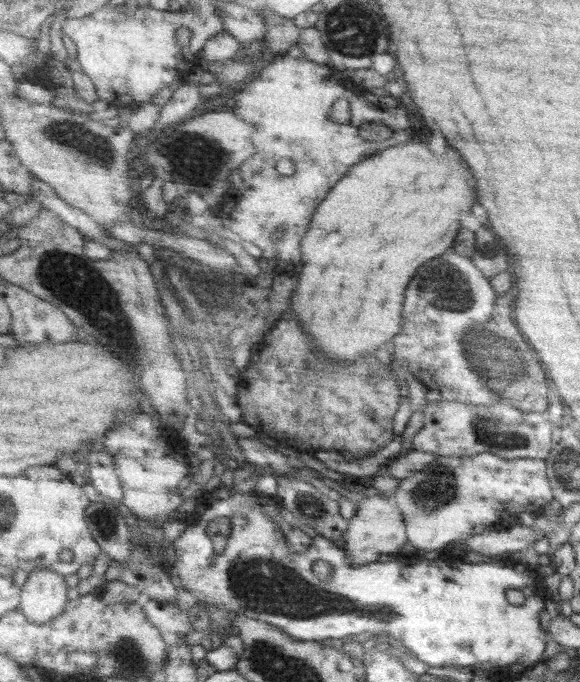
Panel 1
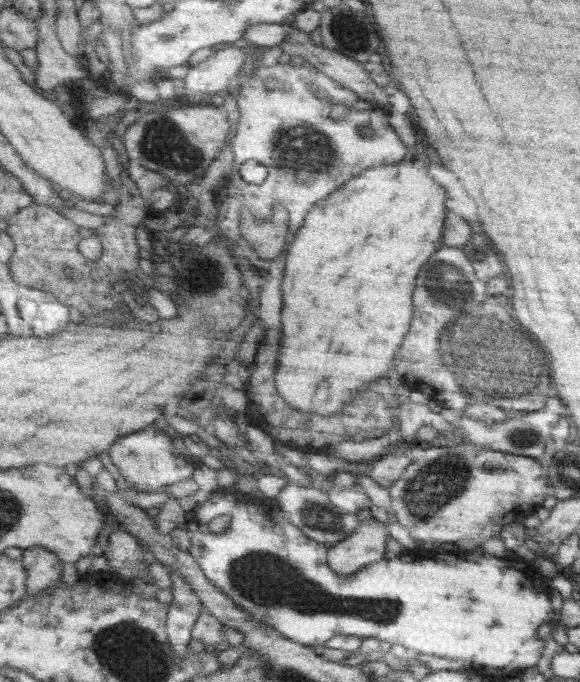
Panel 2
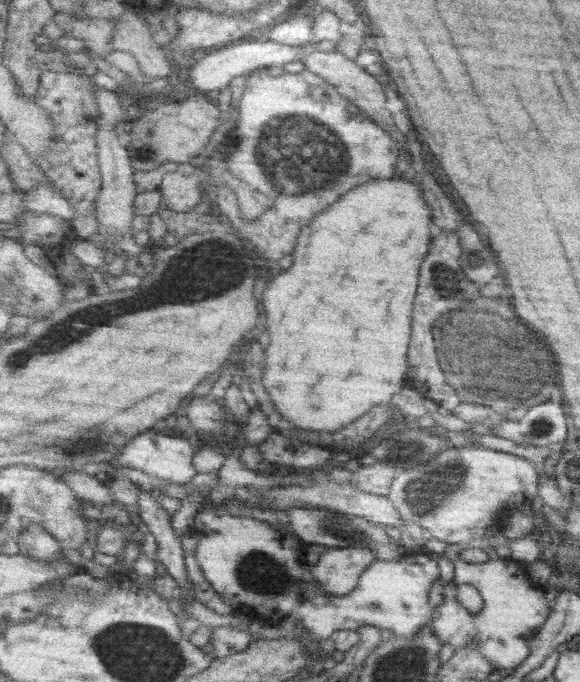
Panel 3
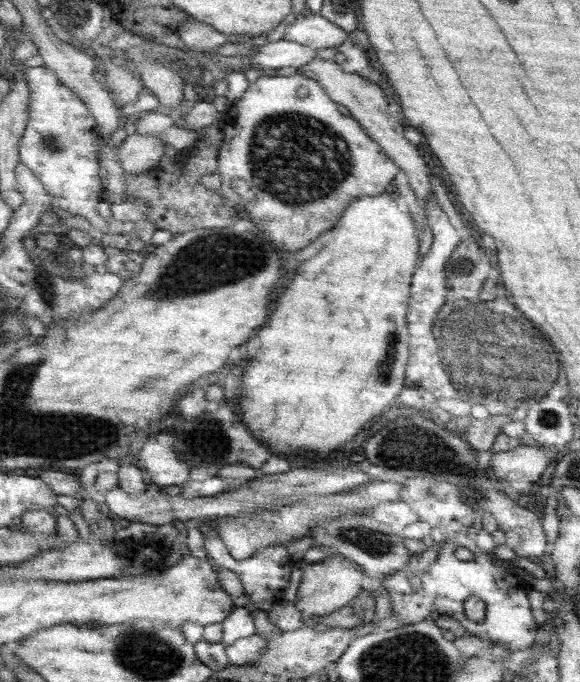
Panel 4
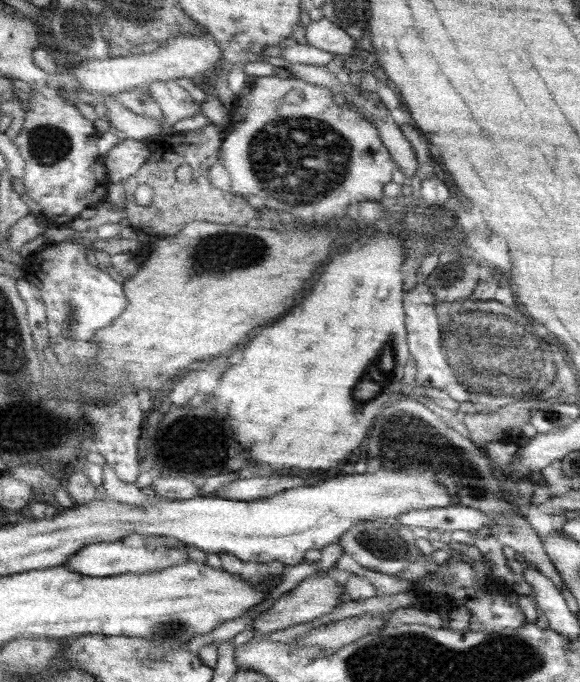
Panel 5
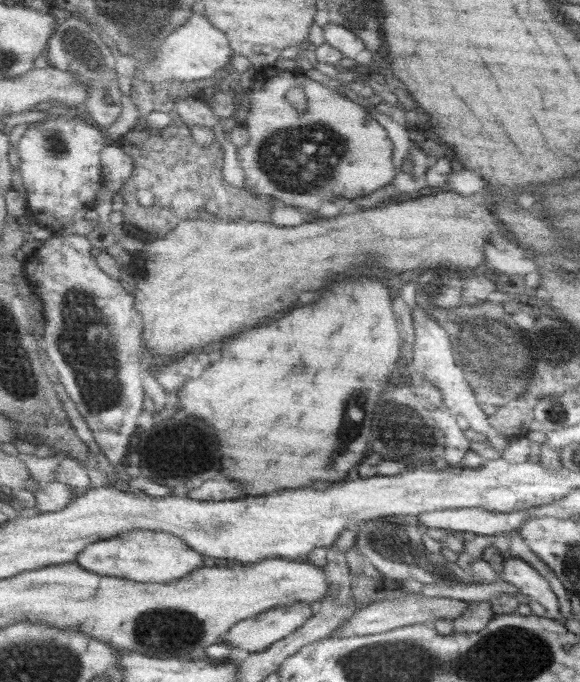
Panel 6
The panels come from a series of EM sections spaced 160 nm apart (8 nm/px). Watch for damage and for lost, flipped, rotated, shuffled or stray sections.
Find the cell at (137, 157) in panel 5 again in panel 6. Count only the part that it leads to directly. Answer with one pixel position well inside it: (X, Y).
(118, 166)

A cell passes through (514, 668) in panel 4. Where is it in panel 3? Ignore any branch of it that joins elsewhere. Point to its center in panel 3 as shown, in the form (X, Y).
(403, 676)

